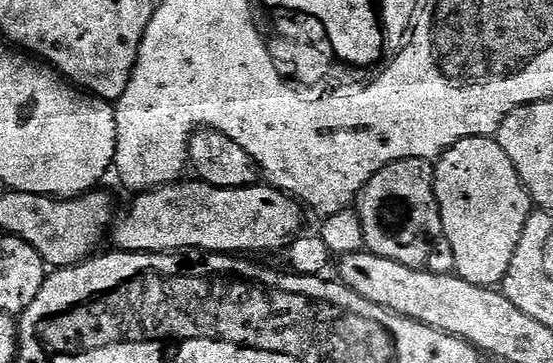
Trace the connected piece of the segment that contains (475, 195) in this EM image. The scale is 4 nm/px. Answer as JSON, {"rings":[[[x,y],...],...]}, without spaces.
{"rings":[[[492,136],[463,138],[436,161],[433,181],[443,238],[455,250],[456,275],[475,286],[497,288],[531,215],[529,191],[507,158],[507,150]]]}

